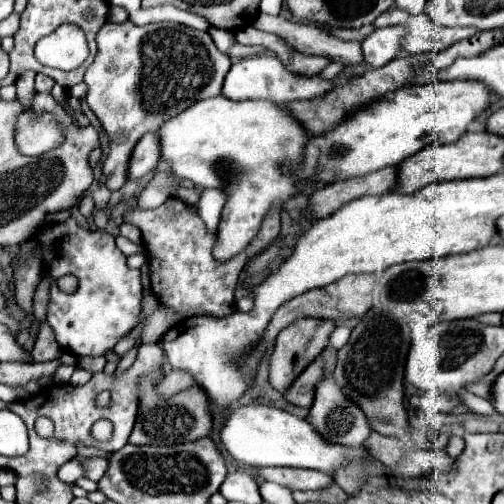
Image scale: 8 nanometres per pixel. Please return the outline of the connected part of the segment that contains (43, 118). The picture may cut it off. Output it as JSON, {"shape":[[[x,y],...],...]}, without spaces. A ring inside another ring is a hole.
{"shape":[[[31,110],[17,118],[15,142],[21,154],[39,156],[63,142],[63,134],[52,114],[45,113],[37,118]]]}

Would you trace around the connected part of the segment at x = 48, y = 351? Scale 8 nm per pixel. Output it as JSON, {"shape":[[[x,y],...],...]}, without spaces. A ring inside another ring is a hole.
{"shape":[[[41,322],[41,330],[39,330],[39,336],[37,336],[37,342],[35,342],[35,348],[33,348],[33,360],[35,362],[49,362],[49,360],[55,360],[61,356],[61,346],[57,344],[55,340],[55,334],[53,330],[47,326],[47,322]]]}

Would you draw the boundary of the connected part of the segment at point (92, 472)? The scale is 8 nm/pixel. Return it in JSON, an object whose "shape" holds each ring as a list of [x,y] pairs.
{"shape":[[[83,458],[81,460],[83,468],[85,468],[85,476],[93,482],[99,482],[99,478],[105,474],[107,470],[107,460],[105,458]]]}

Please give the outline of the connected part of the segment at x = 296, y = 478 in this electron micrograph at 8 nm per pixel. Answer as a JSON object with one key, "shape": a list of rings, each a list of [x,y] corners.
{"shape":[[[259,468],[261,478],[287,486],[289,490],[323,490],[333,484],[333,476],[319,470],[301,468]]]}

